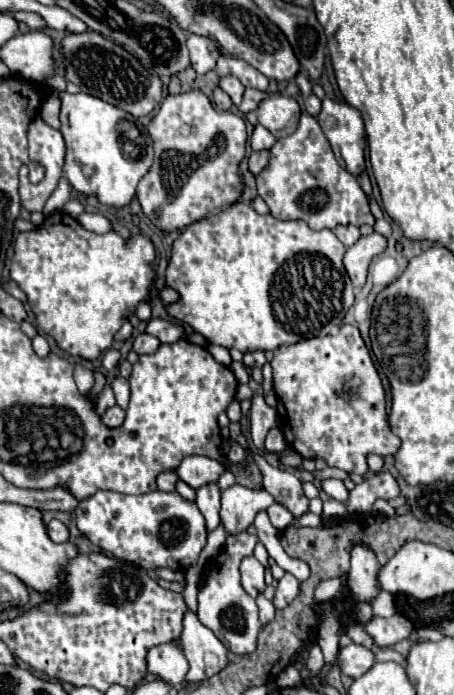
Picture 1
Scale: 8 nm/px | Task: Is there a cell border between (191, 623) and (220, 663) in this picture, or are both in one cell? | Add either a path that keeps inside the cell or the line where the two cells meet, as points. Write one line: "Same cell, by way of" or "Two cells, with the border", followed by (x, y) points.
Same cell, by way of (222, 656)

